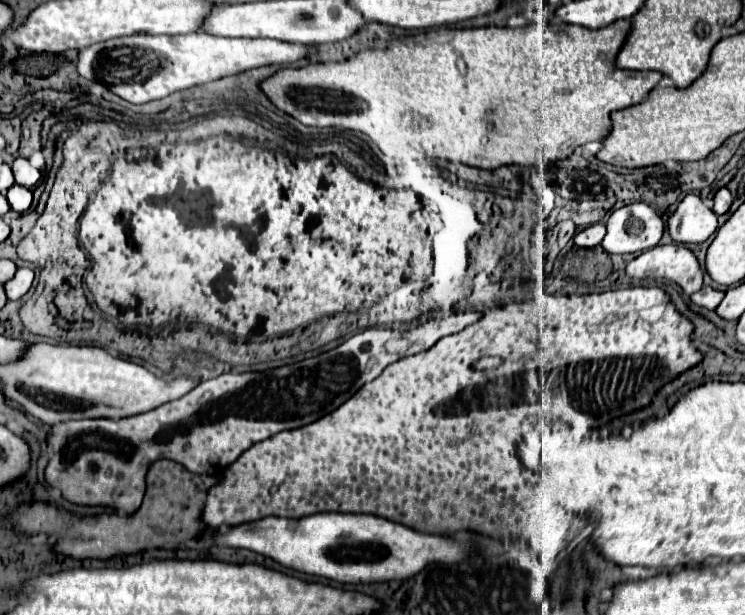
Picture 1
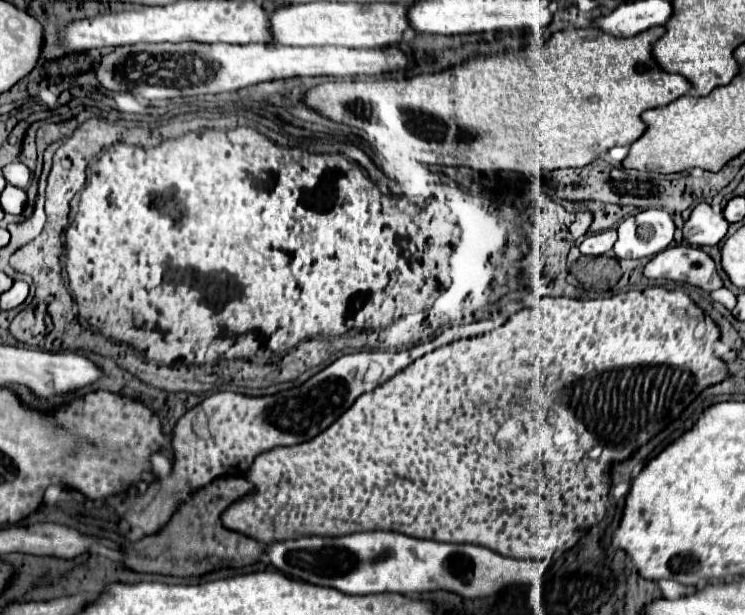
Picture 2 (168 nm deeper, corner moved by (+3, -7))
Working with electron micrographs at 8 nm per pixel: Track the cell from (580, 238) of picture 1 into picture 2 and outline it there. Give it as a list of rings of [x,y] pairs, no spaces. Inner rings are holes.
[[[607,229],[607,231],[601,231],[601,233],[589,233],[583,239],[583,243],[579,245],[579,251],[583,255],[603,255],[603,253],[611,251],[615,239],[617,239],[615,229]]]

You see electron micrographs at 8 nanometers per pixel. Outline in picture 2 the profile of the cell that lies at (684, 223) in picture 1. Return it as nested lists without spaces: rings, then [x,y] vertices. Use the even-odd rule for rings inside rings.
[[[699,203],[683,223],[683,239],[693,247],[717,245],[725,237],[727,227],[729,223],[723,215],[713,213],[711,205]]]

